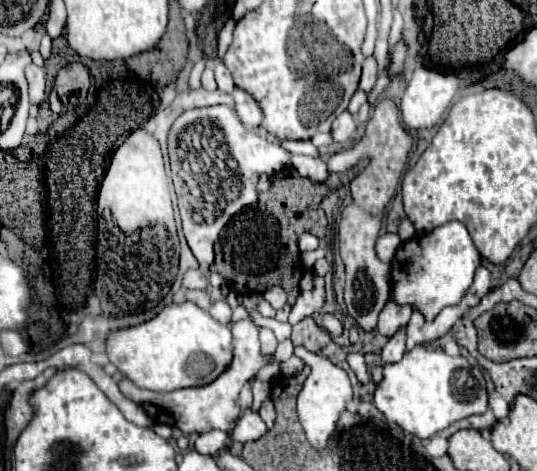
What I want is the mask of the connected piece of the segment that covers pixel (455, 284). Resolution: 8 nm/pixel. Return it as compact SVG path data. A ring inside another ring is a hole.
M450 221L428 233L418 233L404 241L390 265L390 299L398 305L410 305L432 321L448 305L458 305L470 289L482 255L476 249L468 229L460 221Z

